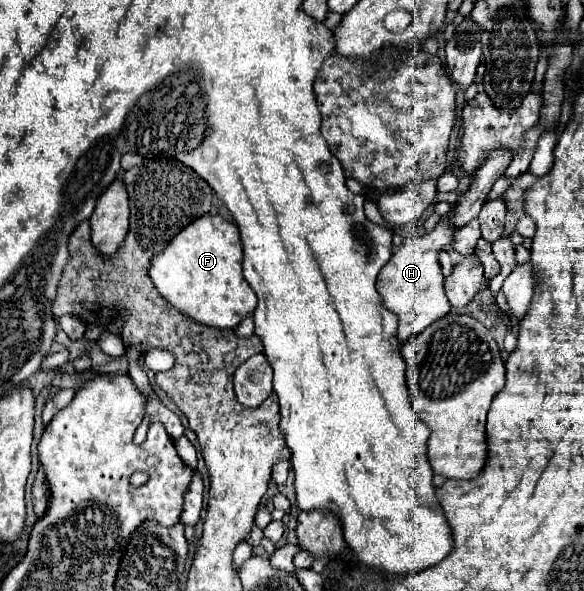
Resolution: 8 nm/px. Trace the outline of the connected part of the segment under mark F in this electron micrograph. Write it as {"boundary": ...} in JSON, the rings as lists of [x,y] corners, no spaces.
{"boundary":[[[205,216],[195,220],[169,242],[169,248],[153,258],[149,276],[159,294],[185,318],[197,324],[231,330],[257,308],[255,292],[243,278],[243,242],[233,222],[221,216]]]}

